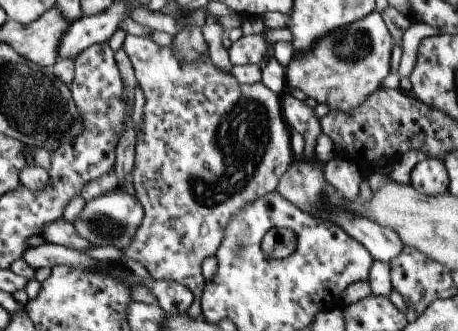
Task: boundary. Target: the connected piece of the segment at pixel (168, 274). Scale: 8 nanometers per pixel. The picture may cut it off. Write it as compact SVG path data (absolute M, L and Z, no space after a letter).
M131 34L127 35L122 48L132 63L138 86L142 88L144 96L146 96L143 121L135 146L135 165L130 181L136 189L135 199L142 205L143 219L130 244L125 249L118 250L114 246L93 247L92 249L88 249L85 254L90 255L96 261L102 262L110 261L119 263L123 257L133 259L141 263L154 280L169 280L180 283L187 289L190 289L190 292L194 296L201 297L206 283L202 274L202 263L207 257L216 256L224 240L225 230L230 219L241 210L244 210L244 207L247 207L251 202L276 191L280 177L297 160L291 149L292 130L283 117L280 96L275 95L261 82L240 84L230 72L219 69L211 61L208 54L202 55L194 62L184 62L175 55L175 51L170 46L160 47L160 45L154 43L149 37L139 37Z

